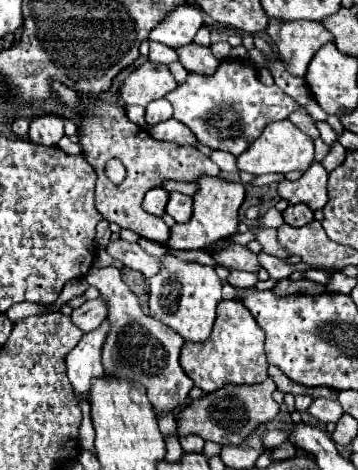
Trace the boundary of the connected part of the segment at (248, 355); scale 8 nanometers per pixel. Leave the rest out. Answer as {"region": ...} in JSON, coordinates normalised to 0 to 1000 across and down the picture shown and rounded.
{"region":[[[651,636],[617,640],[606,653],[606,679],[589,717],[573,730],[522,730],[506,747],[506,781],[539,806],[545,823],[573,836],[595,836],[623,819],[712,819],[746,806],[746,760],[740,760],[740,709],[696,666],[696,657]]]}

